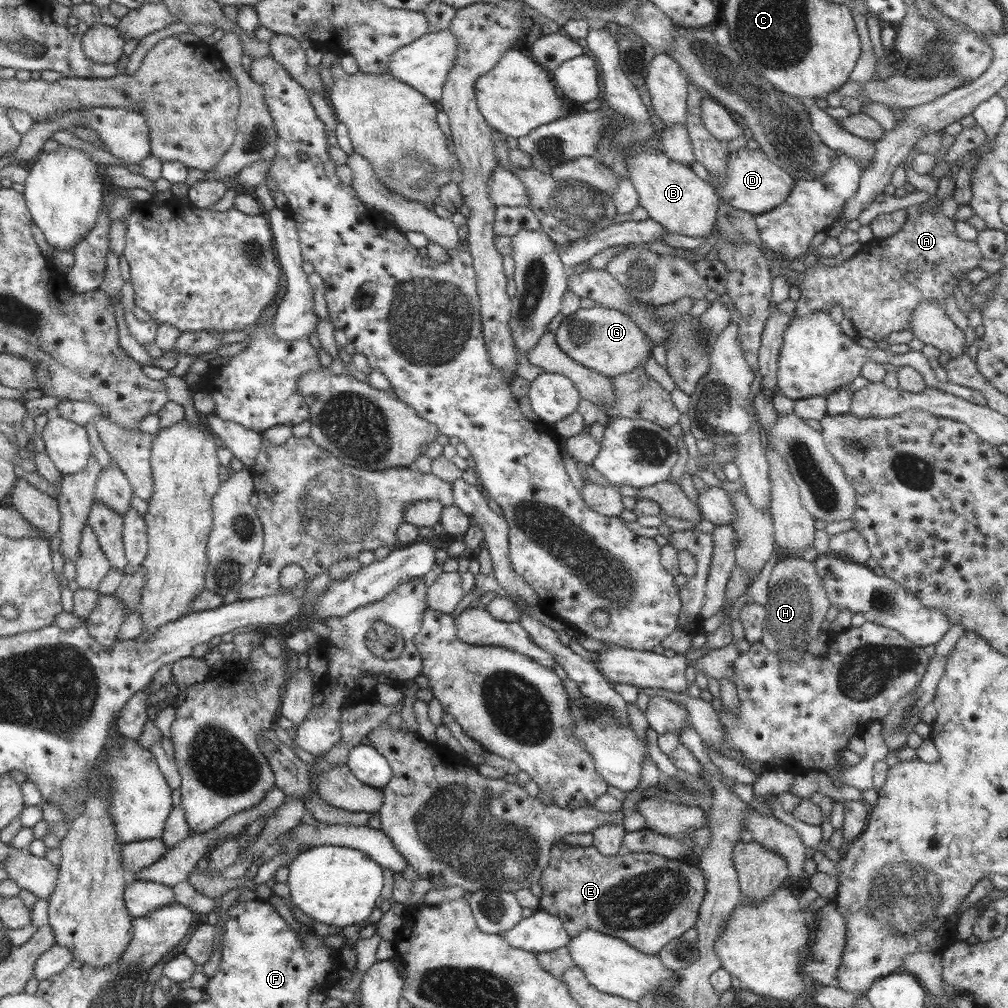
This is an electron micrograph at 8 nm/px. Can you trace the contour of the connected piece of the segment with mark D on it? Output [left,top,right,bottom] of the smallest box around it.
[708,147,795,215]

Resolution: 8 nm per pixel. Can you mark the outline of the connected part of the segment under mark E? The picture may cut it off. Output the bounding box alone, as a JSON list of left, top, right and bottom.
[538,841,706,955]

